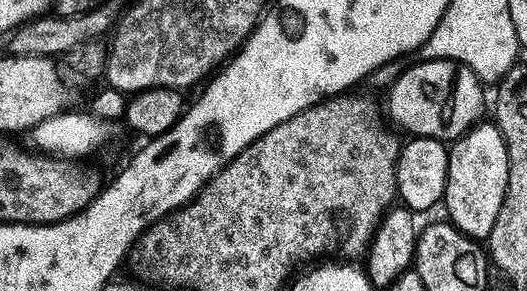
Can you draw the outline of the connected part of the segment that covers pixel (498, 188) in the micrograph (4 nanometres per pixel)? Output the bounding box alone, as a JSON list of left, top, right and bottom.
[444,123,508,239]

